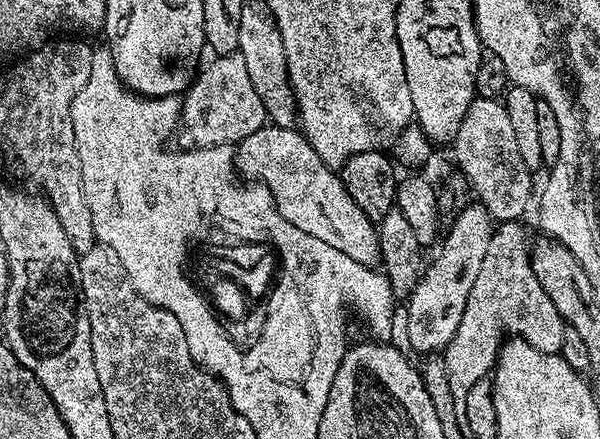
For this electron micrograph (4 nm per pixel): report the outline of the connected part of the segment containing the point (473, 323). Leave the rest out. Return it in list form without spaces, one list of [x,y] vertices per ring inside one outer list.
[[[522,221],[500,222],[496,225],[495,235],[489,240],[489,252],[485,252],[485,264],[481,264],[481,273],[473,283],[473,292],[469,292],[465,316],[461,316],[461,324],[457,324],[457,332],[443,357],[449,372],[449,388],[453,391],[453,400],[460,416],[465,415],[465,400],[469,400],[473,384],[494,371],[499,360],[499,351],[503,349],[508,336],[528,342],[533,348],[546,354],[558,354],[563,349],[567,323],[557,312],[553,300],[549,300],[549,292],[541,288],[541,280],[537,280],[531,267],[531,252],[529,242],[526,242],[527,230],[523,225]]]

